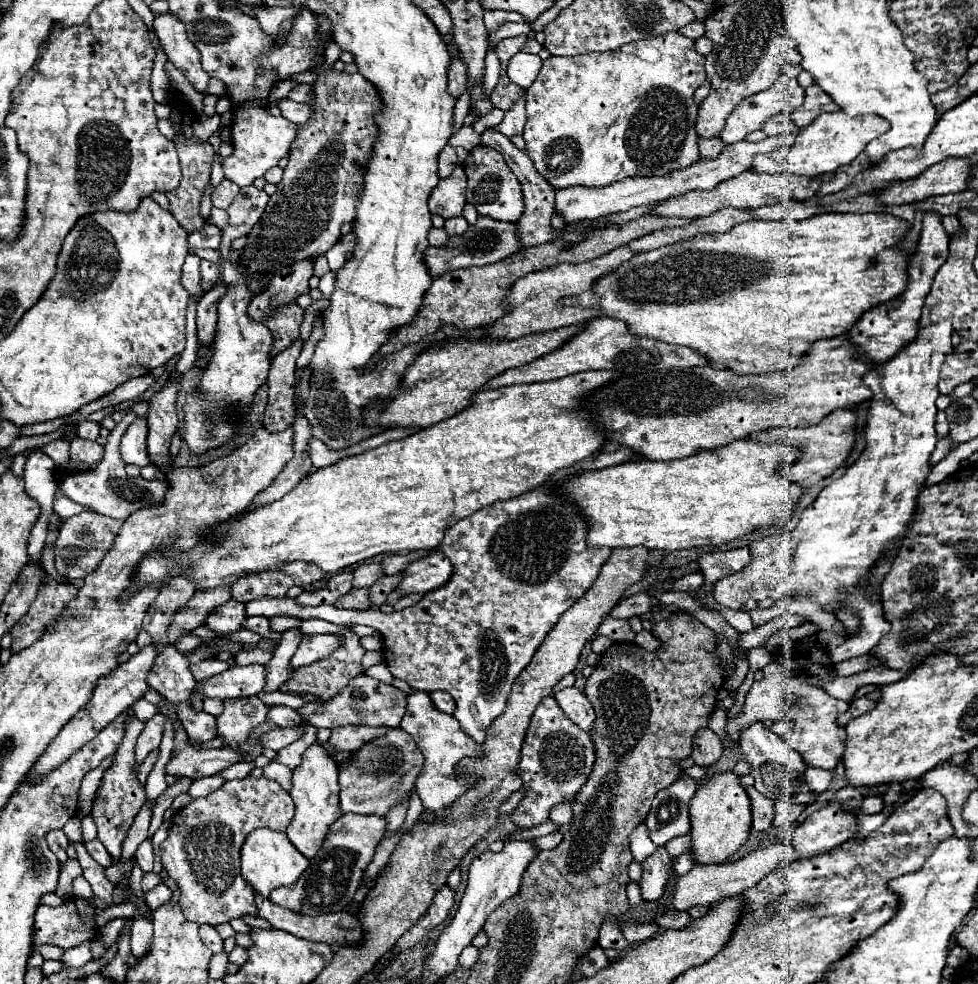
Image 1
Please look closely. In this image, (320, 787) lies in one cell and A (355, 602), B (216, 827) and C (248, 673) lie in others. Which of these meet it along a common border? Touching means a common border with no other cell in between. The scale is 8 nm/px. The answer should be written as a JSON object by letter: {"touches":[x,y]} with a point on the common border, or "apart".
{"A":"apart","B":{"touches":[294,811]},"C":"apart"}

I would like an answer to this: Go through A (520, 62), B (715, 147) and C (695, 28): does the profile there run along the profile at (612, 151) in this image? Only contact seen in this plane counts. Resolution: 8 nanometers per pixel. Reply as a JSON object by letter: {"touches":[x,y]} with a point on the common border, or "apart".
{"A":{"touches":[535,77]},"B":{"touches":[698,147]},"C":{"touches":[687,35]}}

